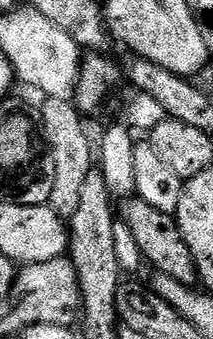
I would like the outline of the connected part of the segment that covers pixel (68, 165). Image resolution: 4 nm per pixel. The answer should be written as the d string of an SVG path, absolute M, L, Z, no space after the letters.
M46 98L42 102L41 124L43 142L51 150L53 159L53 195L49 202L51 210L59 217L69 219L81 203L81 190L85 188L85 175L93 172L93 141L87 138L84 118L72 102L65 99Z

